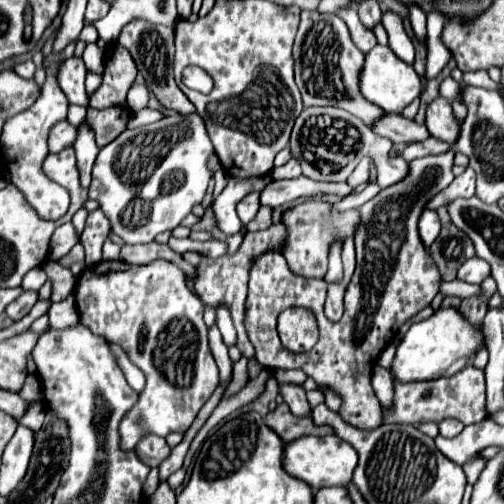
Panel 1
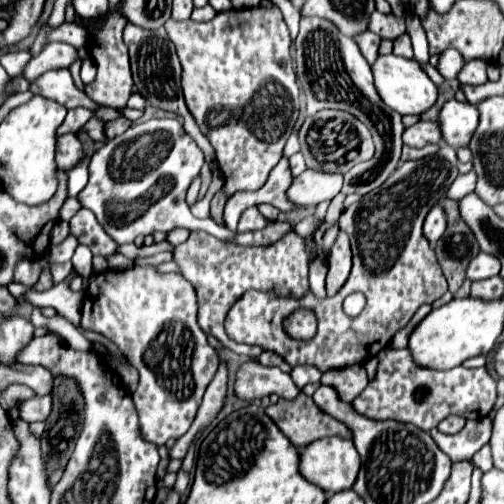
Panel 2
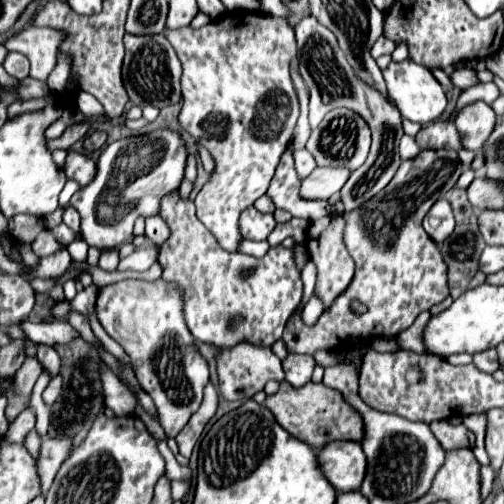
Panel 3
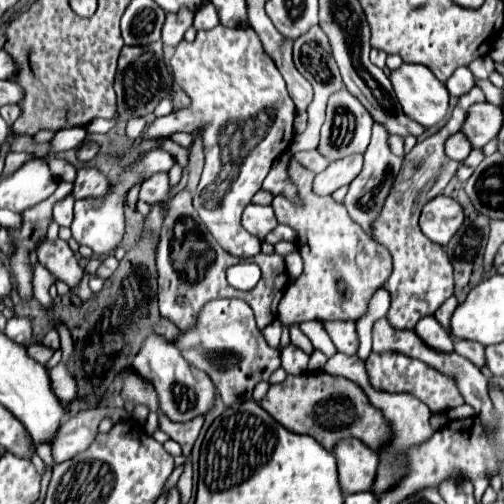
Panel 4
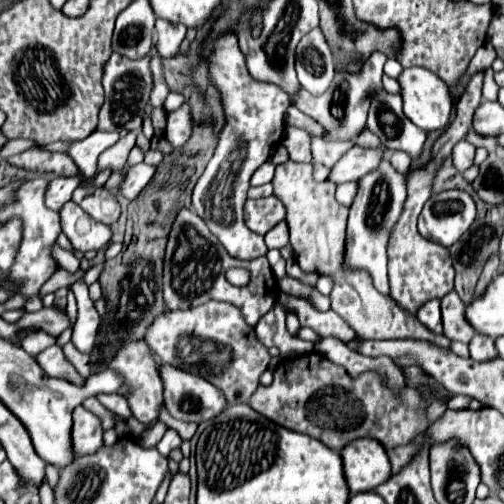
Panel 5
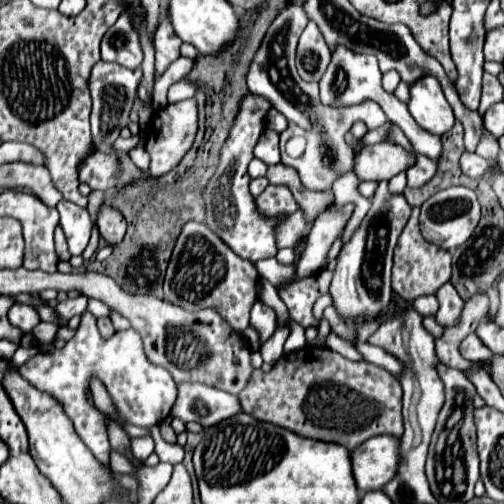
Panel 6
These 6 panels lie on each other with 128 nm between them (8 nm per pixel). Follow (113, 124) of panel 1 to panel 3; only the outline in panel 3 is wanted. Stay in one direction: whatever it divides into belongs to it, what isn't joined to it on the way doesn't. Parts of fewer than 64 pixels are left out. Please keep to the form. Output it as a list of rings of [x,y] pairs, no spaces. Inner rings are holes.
[[[84,124],[84,126],[70,126],[70,128],[64,130],[64,134],[60,138],[46,140],[46,146],[48,146],[50,152],[54,152],[54,150],[68,150],[74,142],[78,142],[78,140],[82,140],[86,136],[88,128],[90,128],[88,124]]]

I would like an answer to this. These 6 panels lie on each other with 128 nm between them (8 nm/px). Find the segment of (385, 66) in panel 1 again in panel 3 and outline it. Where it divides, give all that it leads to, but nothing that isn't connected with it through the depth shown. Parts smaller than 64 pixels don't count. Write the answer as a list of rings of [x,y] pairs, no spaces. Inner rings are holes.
[[[412,60],[390,62],[390,66],[384,70],[384,80],[386,80],[388,94],[396,102],[396,108],[400,110],[402,118],[408,118],[410,122],[428,126],[446,110],[444,88],[438,84],[438,80],[432,76],[432,72],[428,68],[424,68]]]

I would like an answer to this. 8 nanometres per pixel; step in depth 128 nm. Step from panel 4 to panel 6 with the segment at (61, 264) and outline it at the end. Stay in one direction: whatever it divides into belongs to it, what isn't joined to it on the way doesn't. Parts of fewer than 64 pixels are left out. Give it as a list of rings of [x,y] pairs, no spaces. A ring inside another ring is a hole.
[[[90,312],[84,314],[76,336],[68,340],[62,350],[38,352],[36,356],[28,358],[28,362],[22,364],[18,370],[20,376],[28,380],[34,388],[60,402],[62,410],[72,420],[80,440],[102,464],[108,464],[110,460],[108,424],[112,422],[112,416],[98,410],[88,398],[90,380],[94,376],[106,386],[108,396],[112,398],[114,408],[124,426],[134,424],[142,428],[152,428],[162,424],[170,416],[170,410],[178,394],[176,382],[172,380],[168,370],[148,364],[142,350],[142,338],[138,332],[128,328],[116,332],[110,338],[102,338],[96,328],[96,318]]]

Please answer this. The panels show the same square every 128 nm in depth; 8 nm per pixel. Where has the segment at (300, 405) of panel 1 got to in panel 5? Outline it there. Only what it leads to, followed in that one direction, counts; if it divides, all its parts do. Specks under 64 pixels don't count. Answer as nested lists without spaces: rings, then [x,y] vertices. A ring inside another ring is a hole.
[[[206,302],[190,310],[166,310],[158,314],[148,326],[144,342],[164,364],[172,364],[218,386],[228,404],[246,404],[258,388],[262,372],[270,364],[268,348],[256,340],[254,328],[244,324],[244,318],[232,308],[232,304],[224,302]],[[184,338],[190,338],[192,360],[180,358],[180,342]]]

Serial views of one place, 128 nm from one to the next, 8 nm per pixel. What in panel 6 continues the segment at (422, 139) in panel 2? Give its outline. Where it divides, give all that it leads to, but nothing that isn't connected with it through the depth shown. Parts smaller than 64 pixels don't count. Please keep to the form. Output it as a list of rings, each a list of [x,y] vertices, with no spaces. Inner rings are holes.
[[[464,152],[460,158],[460,168],[470,178],[482,178],[484,172],[488,170],[488,162],[474,152]]]

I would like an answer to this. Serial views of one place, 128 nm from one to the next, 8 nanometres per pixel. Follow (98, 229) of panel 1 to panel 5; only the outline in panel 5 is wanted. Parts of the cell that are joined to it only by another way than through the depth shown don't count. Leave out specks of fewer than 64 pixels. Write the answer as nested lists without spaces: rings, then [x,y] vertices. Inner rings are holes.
[[[72,176],[72,178],[52,178],[46,194],[44,194],[44,202],[50,210],[60,210],[62,204],[66,204],[72,198],[72,192],[78,188],[78,182],[82,178],[80,176]]]

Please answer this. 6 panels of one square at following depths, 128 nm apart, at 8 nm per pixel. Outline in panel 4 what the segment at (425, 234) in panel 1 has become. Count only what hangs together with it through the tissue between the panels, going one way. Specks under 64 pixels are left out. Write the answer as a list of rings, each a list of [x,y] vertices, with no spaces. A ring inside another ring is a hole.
[[[450,196],[432,198],[420,216],[422,232],[436,244],[446,246],[450,238],[456,234],[460,224],[464,222],[464,208]]]

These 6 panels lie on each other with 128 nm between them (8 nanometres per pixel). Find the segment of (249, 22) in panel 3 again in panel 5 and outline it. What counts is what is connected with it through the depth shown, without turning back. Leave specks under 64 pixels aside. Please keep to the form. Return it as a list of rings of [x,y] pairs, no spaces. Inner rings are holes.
[[[220,36],[212,46],[204,44],[202,52],[204,50],[210,52],[210,80],[220,88],[226,126],[220,132],[218,148],[202,174],[202,206],[198,206],[198,216],[230,256],[238,260],[254,260],[258,256],[266,256],[268,248],[264,244],[264,236],[252,232],[244,224],[242,210],[248,190],[246,182],[250,182],[252,172],[266,162],[268,150],[282,140],[284,112],[290,106],[290,100],[274,84],[260,84],[248,76],[236,36]],[[182,104],[178,110],[167,113],[164,136],[174,150],[188,142],[190,132],[192,132],[192,114],[190,114],[188,104]]]

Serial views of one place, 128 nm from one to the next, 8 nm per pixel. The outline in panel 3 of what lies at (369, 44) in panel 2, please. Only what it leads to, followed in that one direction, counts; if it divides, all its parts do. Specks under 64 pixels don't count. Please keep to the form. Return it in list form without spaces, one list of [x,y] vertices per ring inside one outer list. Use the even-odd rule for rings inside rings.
[[[380,36],[380,38],[376,40],[376,44],[372,46],[372,58],[380,58],[380,56],[384,56],[384,54],[392,54],[394,48],[396,48],[396,44],[392,44],[392,40]]]

